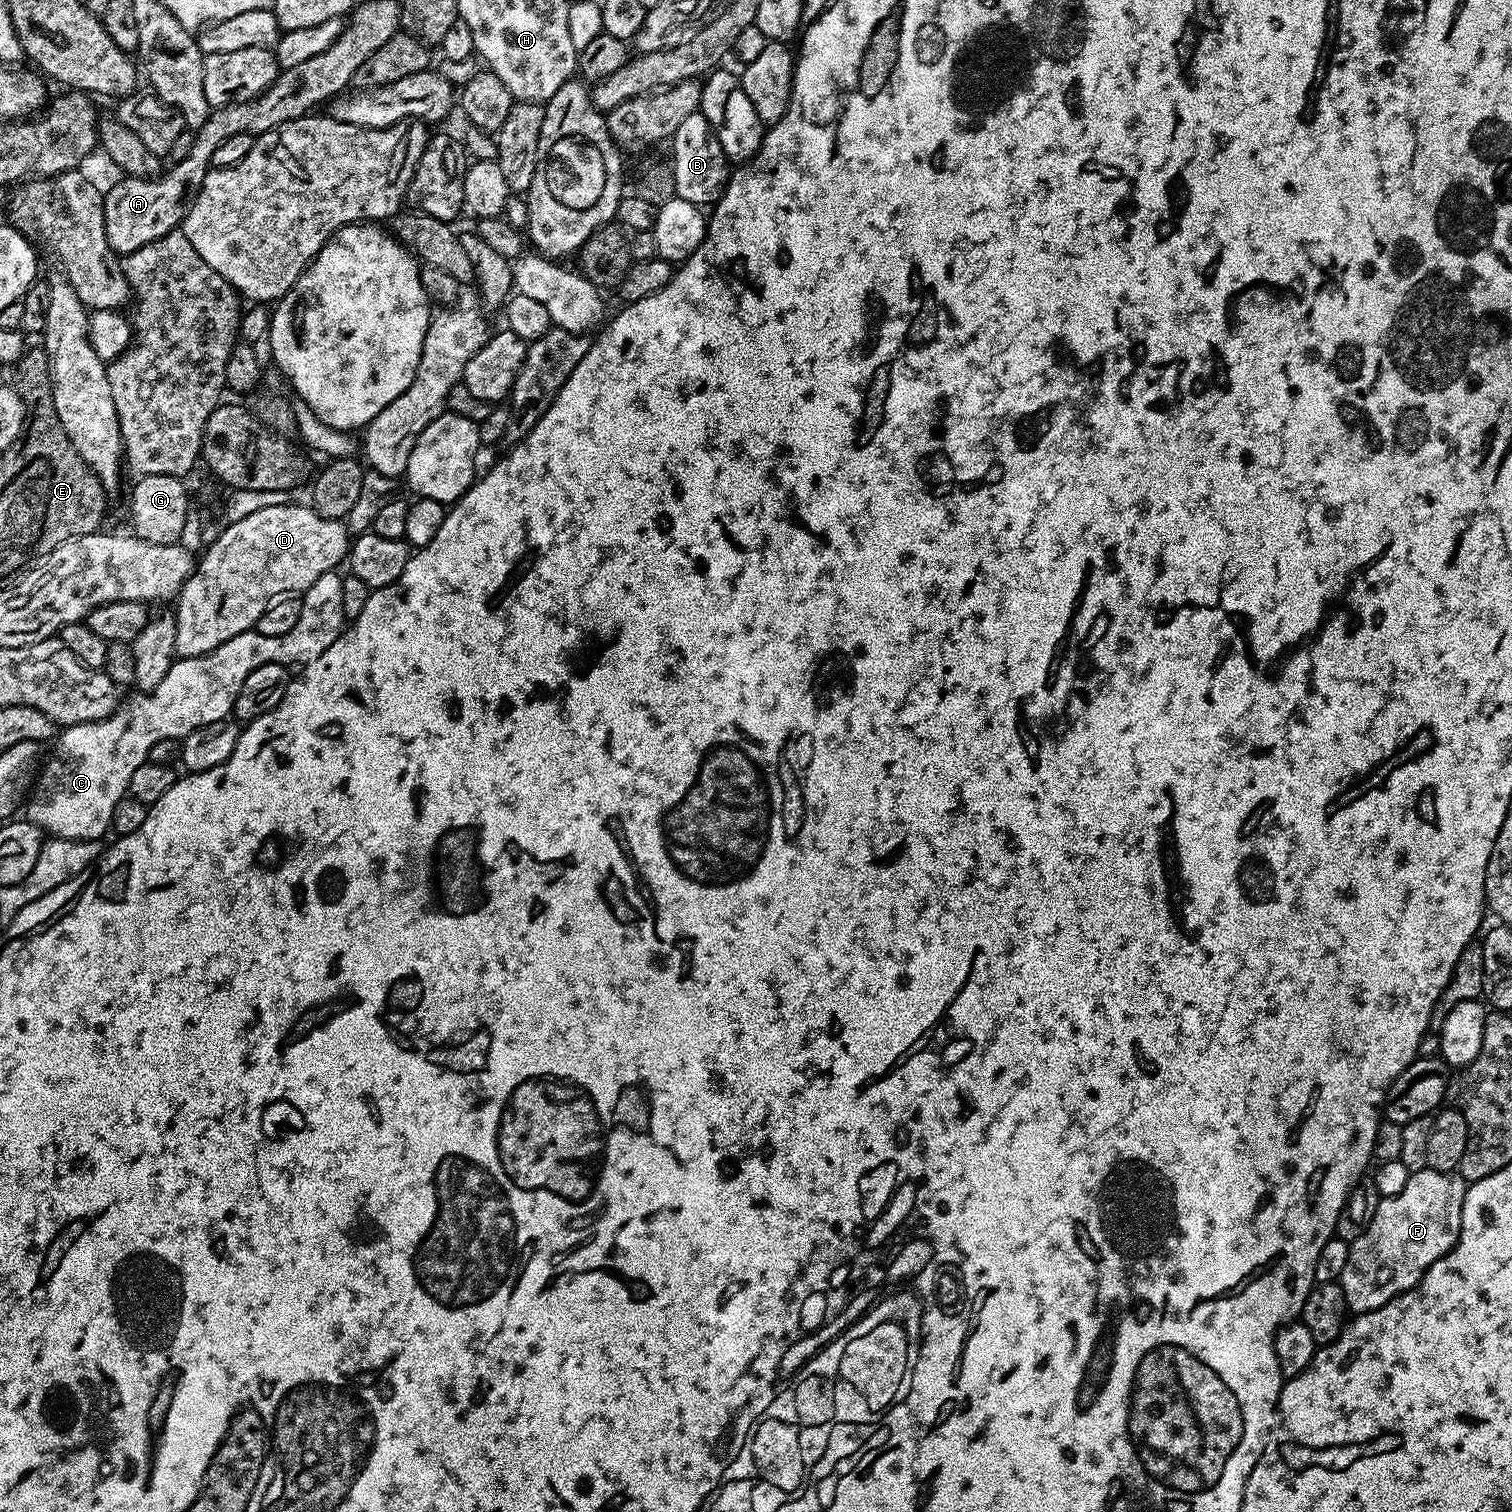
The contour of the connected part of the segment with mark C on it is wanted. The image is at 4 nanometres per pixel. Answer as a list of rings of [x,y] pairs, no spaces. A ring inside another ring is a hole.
[[[333,570],[322,574],[322,578],[318,578],[318,582],[314,582],[314,586],[303,593],[302,618],[298,618],[298,626],[294,626],[294,630],[281,636],[267,636],[255,630],[243,632],[230,638],[230,642],[222,642],[222,646],[204,656],[177,658],[172,661],[166,678],[158,682],[154,691],[136,690],[133,696],[125,695],[116,709],[98,722],[67,725],[55,737],[56,749],[49,760],[47,757],[43,761],[26,801],[27,820],[44,829],[45,833],[62,840],[100,840],[103,832],[107,833],[112,827],[114,806],[118,806],[120,799],[128,795],[128,783],[134,770],[149,763],[148,751],[156,742],[163,739],[169,742],[183,741],[184,737],[210,722],[229,719],[233,715],[232,707],[238,698],[238,690],[242,690],[242,682],[246,682],[246,674],[250,674],[250,670],[258,670],[258,666],[267,664],[306,665],[321,656],[340,637],[346,627],[342,602],[343,580],[344,576]]]

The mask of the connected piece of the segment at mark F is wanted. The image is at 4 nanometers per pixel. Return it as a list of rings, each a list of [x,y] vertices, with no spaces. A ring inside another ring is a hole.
[[[1427,1167],[1411,1173],[1400,1194],[1380,1199],[1378,1210],[1374,1210],[1374,1218],[1370,1218],[1370,1226],[1366,1226],[1362,1238],[1351,1241],[1350,1258],[1346,1258],[1346,1270],[1342,1270],[1338,1281],[1344,1291],[1349,1313],[1359,1314],[1381,1308],[1395,1296],[1409,1292],[1424,1277],[1426,1270],[1438,1262],[1438,1258],[1456,1247],[1462,1226],[1465,1187],[1465,1180],[1456,1172],[1439,1172]]]

